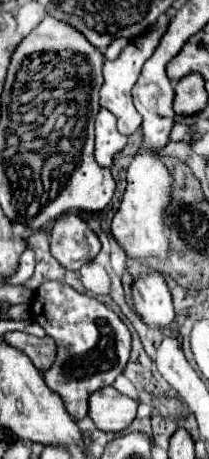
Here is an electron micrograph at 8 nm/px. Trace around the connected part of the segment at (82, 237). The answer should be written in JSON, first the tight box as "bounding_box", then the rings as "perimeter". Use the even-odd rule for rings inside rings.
{"bounding_box":[50,215,100,271],"perimeter":[[[62,215],[50,231],[50,249],[62,267],[78,271],[100,253],[100,239],[78,215]]]}

